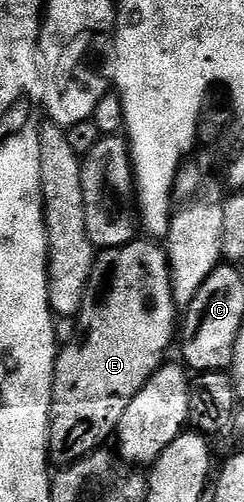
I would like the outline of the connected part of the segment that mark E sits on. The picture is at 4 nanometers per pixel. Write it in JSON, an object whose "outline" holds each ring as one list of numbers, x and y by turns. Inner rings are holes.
{"outline":[[134,241,122,247,111,247,102,250,93,260,93,272,89,278,89,290,85,293,85,305,81,308,77,327,77,336,69,344,62,346,57,352,57,362,53,364,53,400,49,406,49,457,54,464,68,465,87,457,93,451,100,451,106,446,105,443,114,438,119,421,123,413,127,413,127,405,135,401,135,397,147,385,147,381,166,362,165,354,169,351,169,346,174,346,175,336,179,331,179,308,173,300,173,286,169,276,169,256,166,248,157,241,145,241,141,243]]}

